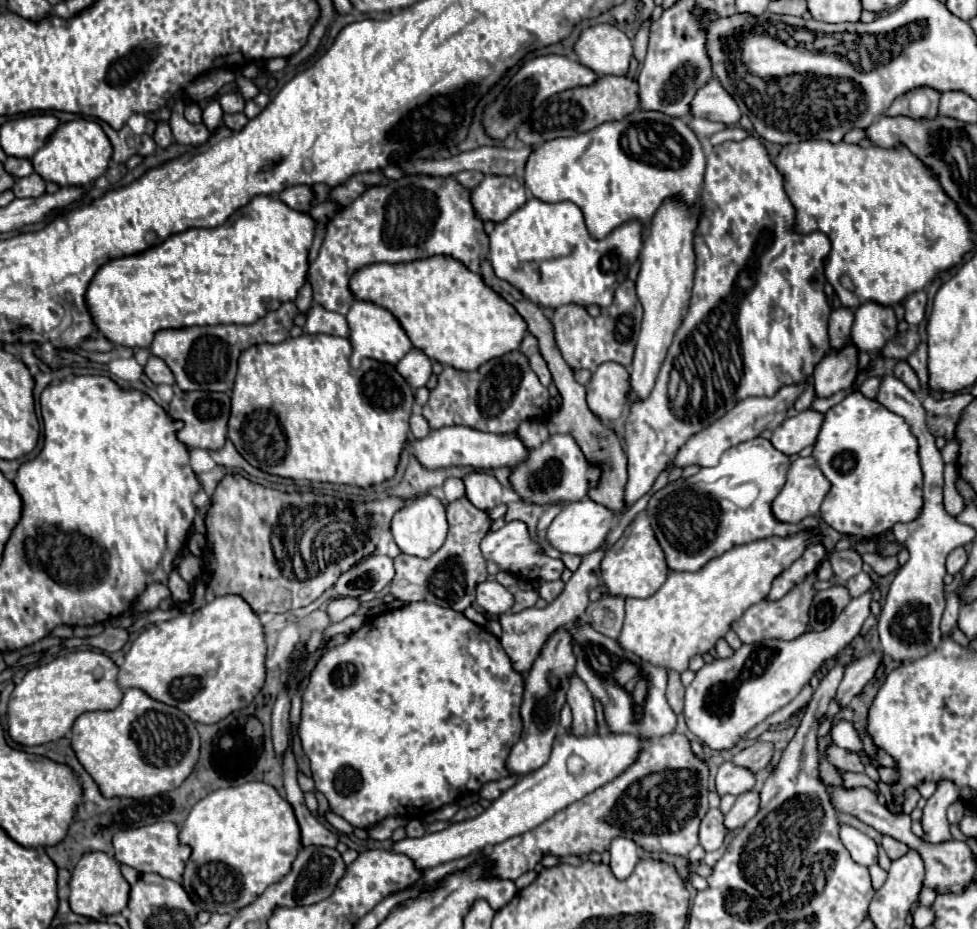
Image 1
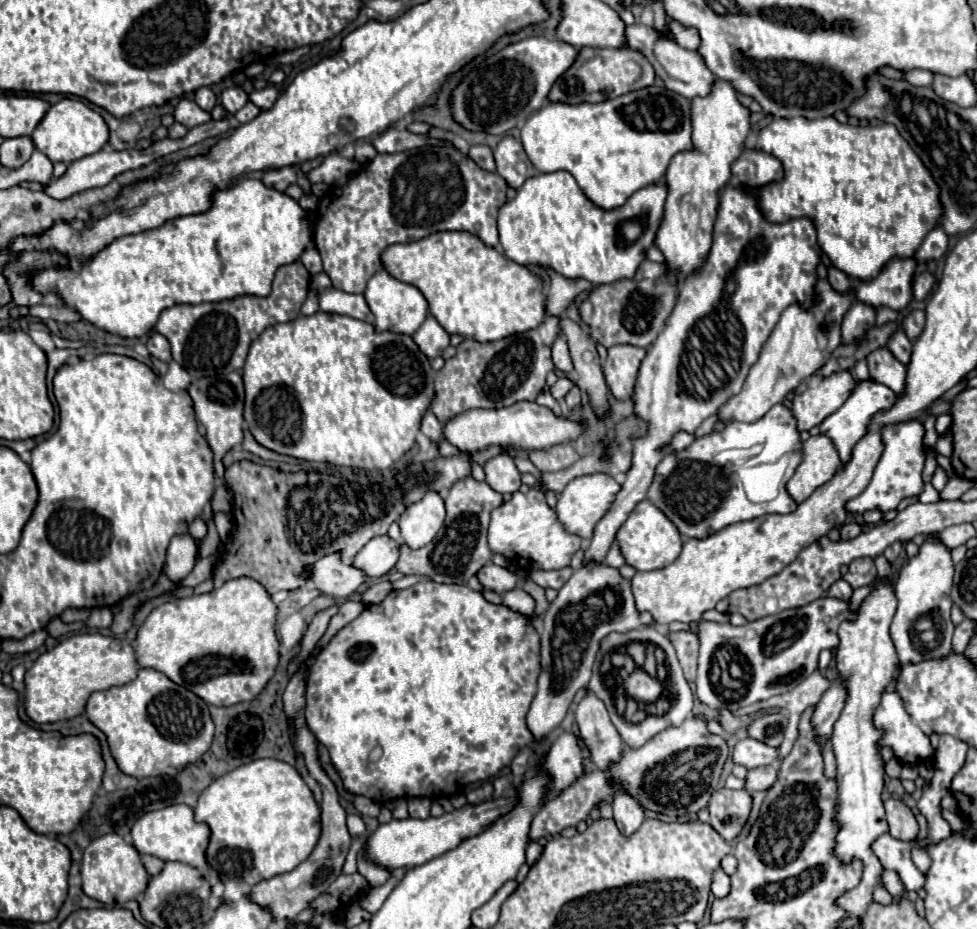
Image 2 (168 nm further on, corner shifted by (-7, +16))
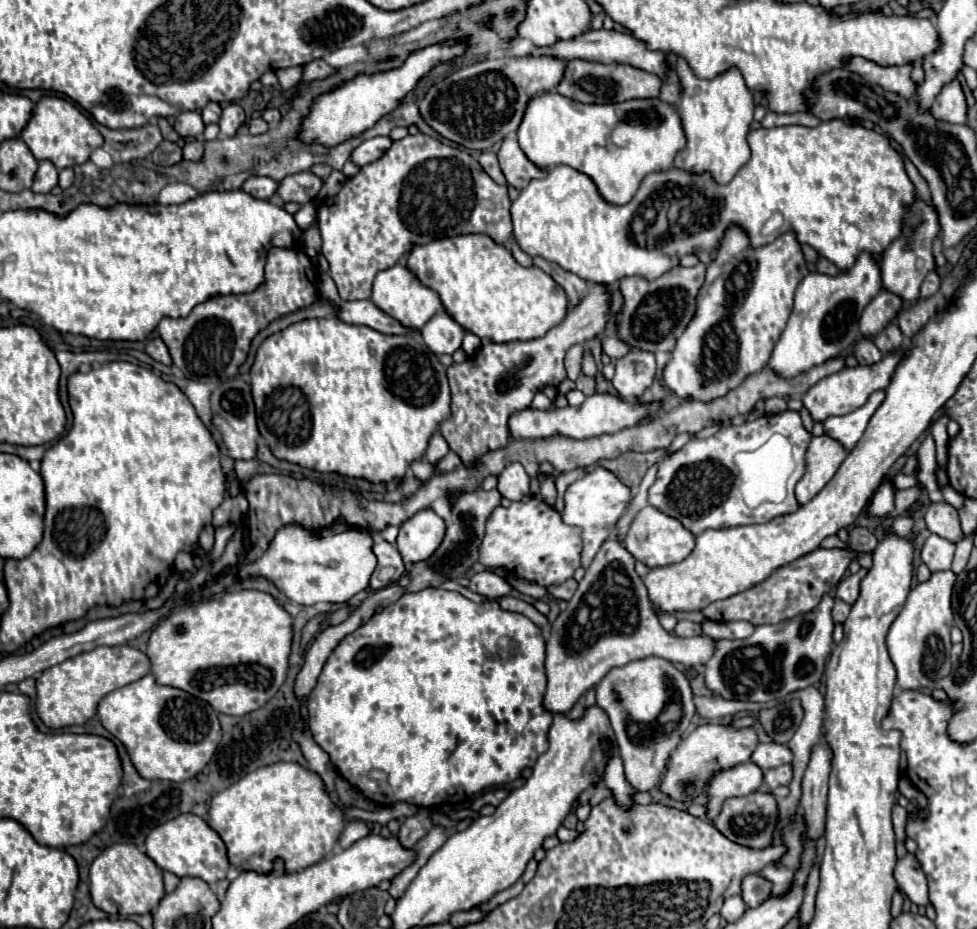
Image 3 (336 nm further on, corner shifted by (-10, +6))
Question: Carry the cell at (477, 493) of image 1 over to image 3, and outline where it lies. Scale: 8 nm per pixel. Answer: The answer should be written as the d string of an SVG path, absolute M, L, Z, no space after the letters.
M519 462L507 464L497 480L497 490L507 500L523 500L523 496L529 492L529 476Z

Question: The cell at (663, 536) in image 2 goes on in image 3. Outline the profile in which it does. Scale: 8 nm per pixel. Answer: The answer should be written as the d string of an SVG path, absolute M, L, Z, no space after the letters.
M645 506L643 510L639 510L625 538L625 548L631 552L631 556L637 562L643 562L647 568L677 564L689 556L693 546L695 546L695 536L689 530L685 530L679 520L655 510L653 506Z

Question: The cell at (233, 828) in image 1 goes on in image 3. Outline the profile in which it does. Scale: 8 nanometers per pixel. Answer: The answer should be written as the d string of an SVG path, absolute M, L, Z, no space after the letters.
M277 762L249 772L239 782L215 794L209 806L207 824L221 836L227 846L229 864L239 872L271 874L275 862L283 860L285 872L293 874L317 864L337 848L337 838L343 830L343 810L331 802L317 774L311 774L293 762Z

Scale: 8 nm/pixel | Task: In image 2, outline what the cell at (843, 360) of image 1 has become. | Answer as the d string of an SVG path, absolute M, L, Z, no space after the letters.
M854 302L842 322L842 342L850 344L862 338L864 332L874 326L874 322L876 322L876 308L864 302Z

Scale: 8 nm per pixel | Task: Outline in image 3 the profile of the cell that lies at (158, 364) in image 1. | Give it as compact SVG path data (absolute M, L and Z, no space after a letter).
M153 338L153 340L149 340L145 352L147 352L153 360L157 360L157 362L161 362L161 364L165 364L165 366L171 366L169 350L167 350L167 346L163 344L161 338Z

